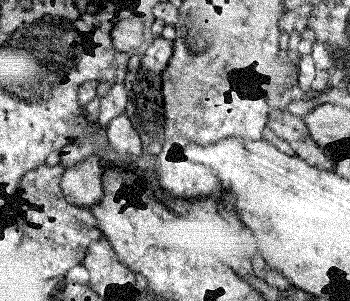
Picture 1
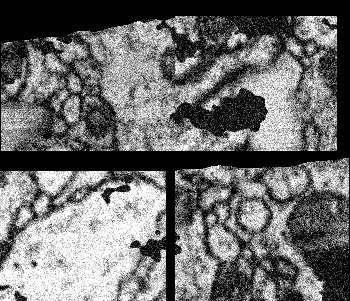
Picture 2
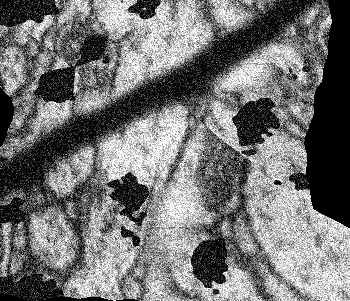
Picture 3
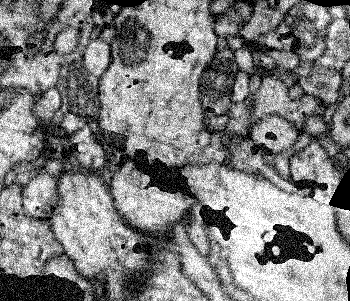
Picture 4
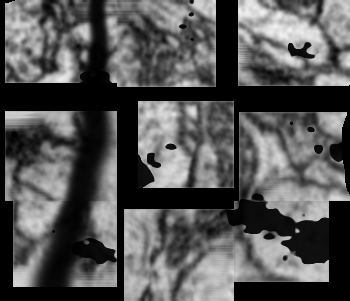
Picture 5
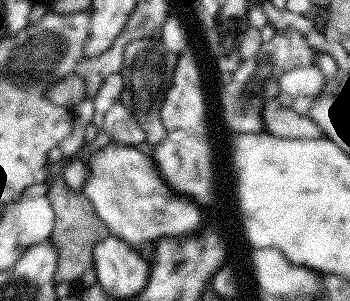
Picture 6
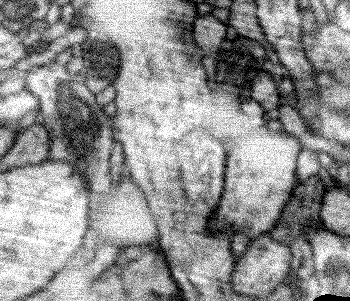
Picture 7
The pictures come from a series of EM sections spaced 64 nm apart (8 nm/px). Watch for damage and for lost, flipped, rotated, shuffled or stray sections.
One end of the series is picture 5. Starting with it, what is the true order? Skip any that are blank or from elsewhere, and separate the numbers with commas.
5, 3, 7, 6, 4, 1, 2

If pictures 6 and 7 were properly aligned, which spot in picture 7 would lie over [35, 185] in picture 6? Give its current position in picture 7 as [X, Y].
[340, 184]

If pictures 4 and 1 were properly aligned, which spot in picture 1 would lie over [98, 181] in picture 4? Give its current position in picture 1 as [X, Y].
[135, 165]

